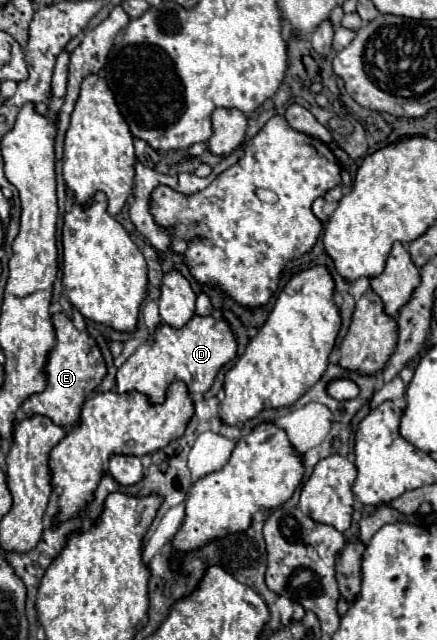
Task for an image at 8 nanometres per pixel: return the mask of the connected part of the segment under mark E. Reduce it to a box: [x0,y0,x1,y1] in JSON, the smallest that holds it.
[22,313,106,427]

